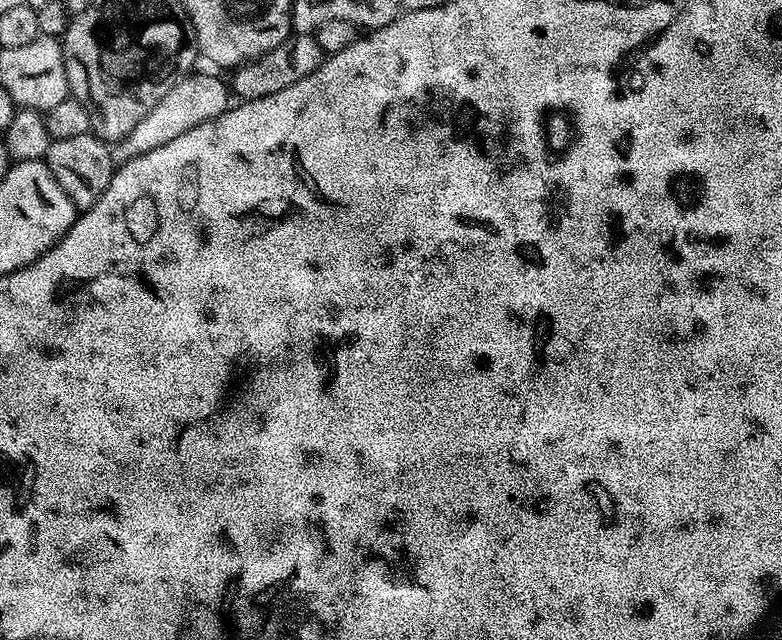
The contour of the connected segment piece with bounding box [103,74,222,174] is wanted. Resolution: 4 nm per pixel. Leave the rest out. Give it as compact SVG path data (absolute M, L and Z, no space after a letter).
M173 75L165 83L162 94L154 98L150 110L146 110L146 114L142 114L142 120L134 126L130 140L123 146L118 146L118 150L109 152L103 157L105 173L121 172L142 154L148 154L150 150L156 150L158 146L162 146L162 142L170 142L170 138L182 134L186 126L194 126L194 122L202 122L202 118L210 118L210 114L220 111L222 101L220 101L220 88L216 85L219 83L211 75L180 75Z

